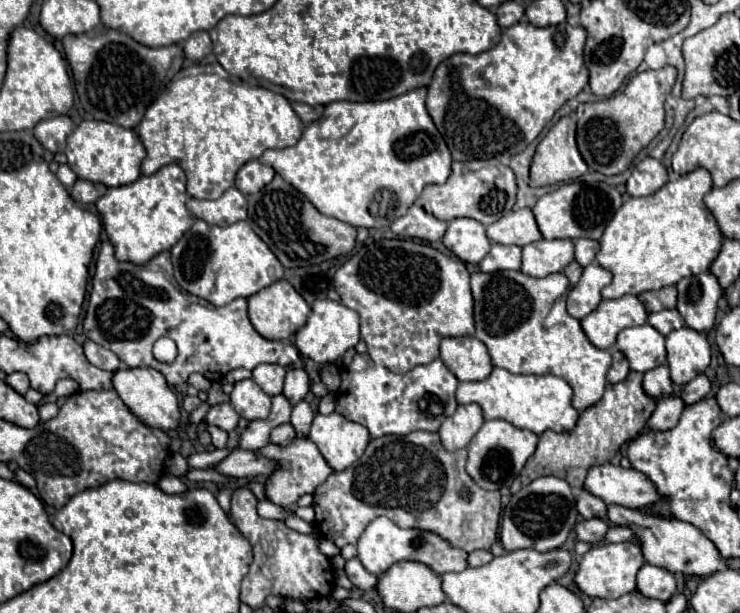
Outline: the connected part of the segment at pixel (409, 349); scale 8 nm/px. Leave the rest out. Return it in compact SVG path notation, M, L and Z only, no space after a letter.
M383 239L365 245L337 269L335 289L341 303L361 315L361 337L367 343L371 359L395 373L405 373L415 365L425 365L437 359L443 337L465 337L475 333L473 297L465 263L461 259L447 257L425 243L415 243L411 239Z

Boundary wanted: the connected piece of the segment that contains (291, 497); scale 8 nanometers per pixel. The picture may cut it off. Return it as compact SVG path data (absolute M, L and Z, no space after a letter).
M295 439L287 447L275 447L273 443L269 443L267 447L263 447L263 451L257 451L257 453L267 455L269 459L279 459L279 463L287 463L287 467L283 467L283 471L275 471L275 475L271 475L269 481L265 483L265 487L267 487L267 499L271 499L273 503L277 503L281 507L293 509L295 501L301 495L313 493L315 487L319 483L323 483L333 473L333 467L319 453L317 445L313 441L309 441L309 439Z

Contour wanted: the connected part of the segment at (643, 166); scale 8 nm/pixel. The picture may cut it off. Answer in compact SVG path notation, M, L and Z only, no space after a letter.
M645 157L637 163L627 179L627 193L631 197L645 197L655 193L667 183L667 169L661 161L653 157Z

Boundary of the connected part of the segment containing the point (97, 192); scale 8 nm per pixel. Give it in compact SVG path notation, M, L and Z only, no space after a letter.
M77 179L69 193L71 193L71 197L73 197L75 201L79 201L79 203L95 203L105 191L107 191L107 187L101 185L101 183L91 183L91 181L81 181L81 179Z

